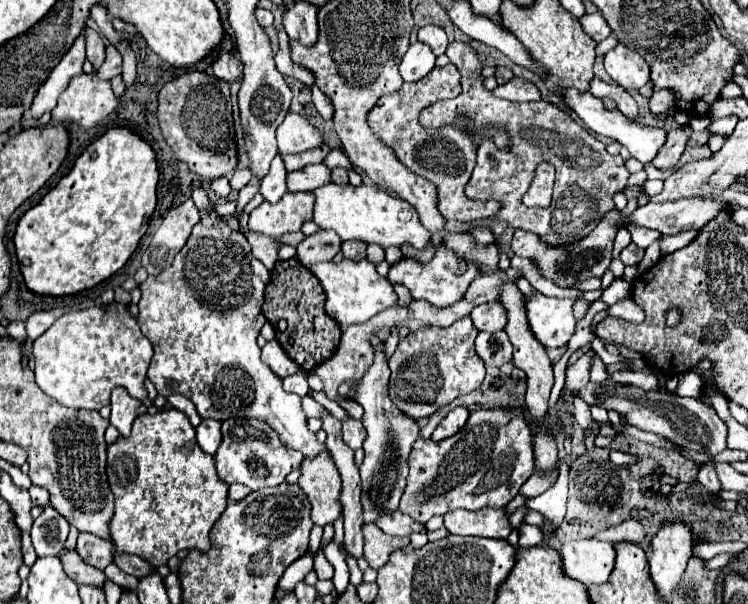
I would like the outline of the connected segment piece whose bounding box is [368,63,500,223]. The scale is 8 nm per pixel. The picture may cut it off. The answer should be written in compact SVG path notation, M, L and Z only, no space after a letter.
M450 63L442 69L432 69L426 79L418 83L404 83L400 91L394 95L386 95L382 101L374 105L374 109L368 115L368 123L372 131L394 149L396 157L416 175L426 177L432 181L438 189L438 211L444 219L456 219L456 221L476 221L494 217L500 209L498 201L478 201L468 199L464 195L464 179L470 179L474 163L476 163L476 143L467 135L466 117L455 124L447 124L440 129L424 129L418 123L418 115L424 107L440 101L440 99L452 99L460 95L460 73Z

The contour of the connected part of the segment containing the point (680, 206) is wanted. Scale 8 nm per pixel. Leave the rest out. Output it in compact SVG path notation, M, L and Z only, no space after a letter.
M680 197L676 201L668 201L668 203L648 203L644 207L638 207L630 217L628 223L638 223L642 227L654 229L660 235L676 235L680 231L688 231L688 229L702 229L708 221L712 221L720 211L730 211L732 205L728 205L722 199L692 199L692 197Z

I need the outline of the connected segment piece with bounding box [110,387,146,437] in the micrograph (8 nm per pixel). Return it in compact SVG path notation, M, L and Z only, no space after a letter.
M114 389L112 391L112 415L110 415L110 423L118 429L118 433L122 437L130 437L130 427L132 421L146 413L146 407L142 405L142 401L130 397L126 393L126 389Z

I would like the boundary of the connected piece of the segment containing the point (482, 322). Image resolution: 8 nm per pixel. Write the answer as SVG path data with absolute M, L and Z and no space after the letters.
M500 301L474 307L470 317L472 317L472 323L478 331L496 333L496 331L502 331L506 327L506 309Z

